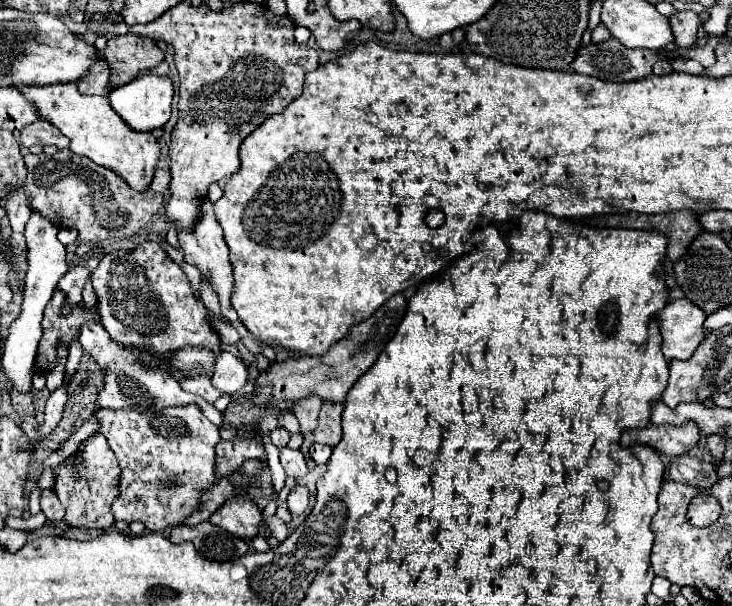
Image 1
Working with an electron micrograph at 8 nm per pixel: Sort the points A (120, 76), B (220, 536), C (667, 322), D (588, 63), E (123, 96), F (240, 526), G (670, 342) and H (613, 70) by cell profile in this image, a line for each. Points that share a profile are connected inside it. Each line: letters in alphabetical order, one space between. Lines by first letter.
A
B
C G
D H
E
F

